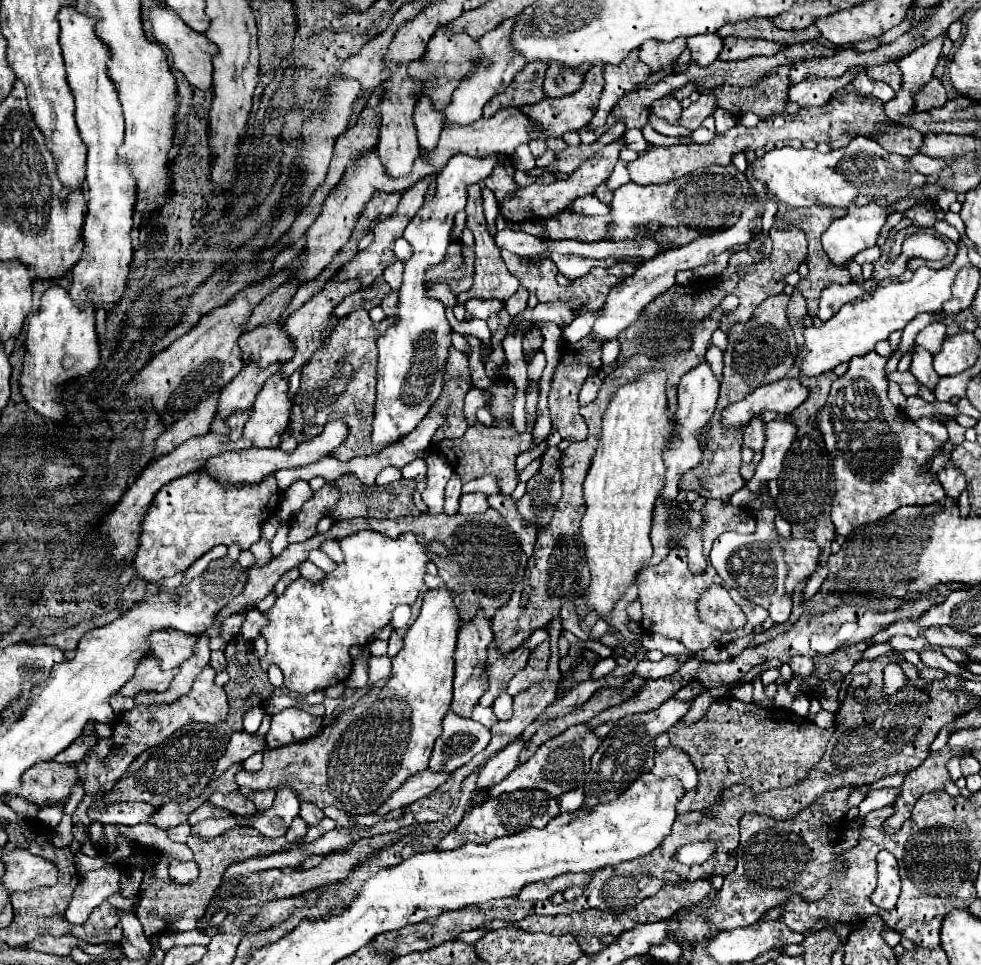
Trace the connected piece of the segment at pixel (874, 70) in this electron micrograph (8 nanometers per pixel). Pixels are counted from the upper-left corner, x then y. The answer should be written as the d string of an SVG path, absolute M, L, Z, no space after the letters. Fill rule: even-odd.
M887 62L887 64L879 64L879 66L871 66L867 68L869 78L873 80L881 80L887 82L895 92L901 88L901 70L895 62Z

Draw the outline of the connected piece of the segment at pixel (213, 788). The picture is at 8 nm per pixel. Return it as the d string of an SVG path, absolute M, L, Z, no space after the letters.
M233 764L227 772L223 772L221 776L217 776L215 780L209 782L209 786L205 788L205 796L211 796L213 792L223 792L223 794L229 794L229 792L235 792L239 790L239 786L235 784L235 772L241 772L241 764Z

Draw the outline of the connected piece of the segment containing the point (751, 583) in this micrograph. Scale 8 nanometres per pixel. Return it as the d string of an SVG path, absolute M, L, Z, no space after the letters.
M769 492L759 494L759 498L763 502L763 510L757 519L755 532L747 536L737 532L723 532L713 542L711 564L727 586L735 588L743 598L763 606L769 612L773 624L783 624L791 614L791 596L787 596L785 590L787 564L783 560L783 546L779 544L779 534L774 523L777 512L774 508L769 508L769 504L774 500L769 496Z

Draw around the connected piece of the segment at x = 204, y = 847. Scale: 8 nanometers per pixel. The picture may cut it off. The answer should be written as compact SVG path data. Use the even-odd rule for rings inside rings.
M237 826L237 828L229 828L227 832L223 832L221 836L213 838L213 840L201 840L191 834L186 844L193 852L193 860L199 866L199 876L193 882L175 884L169 878L169 872L167 872L169 864L165 860L157 862L155 866L151 866L143 872L143 882L141 882L141 890L139 890L139 908L135 910L135 914L147 936L195 930L197 922L205 916L207 902L213 896L211 892L215 892L215 888L221 884L221 878L231 864L243 862L249 858L257 858L257 856L269 856L269 854L283 852L287 840L285 838L277 838L277 840L265 838L261 832L255 832L255 828L239 828Z

